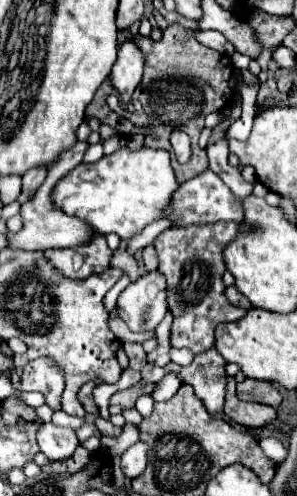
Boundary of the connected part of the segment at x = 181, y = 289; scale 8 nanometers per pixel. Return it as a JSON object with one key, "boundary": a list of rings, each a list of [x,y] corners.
{"boundary":[[[215,222],[205,226],[187,226],[187,228],[167,228],[155,238],[155,248],[159,254],[159,270],[167,278],[167,302],[169,310],[173,314],[173,326],[171,326],[171,342],[175,348],[191,348],[195,354],[213,348],[213,332],[219,322],[233,322],[237,318],[245,316],[245,310],[235,308],[227,302],[223,296],[225,284],[221,280],[225,272],[225,262],[221,258],[223,248],[235,238],[239,224],[237,222]]]}

